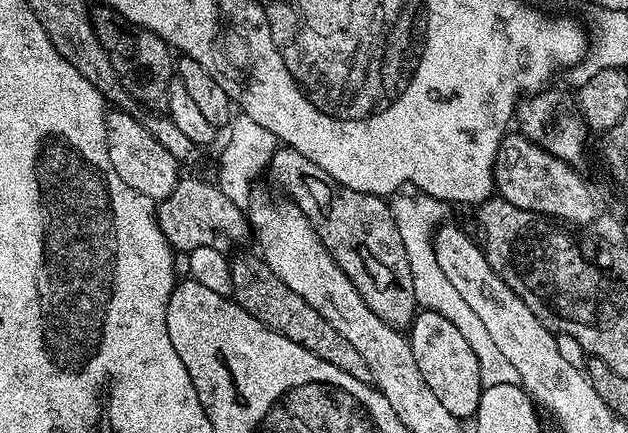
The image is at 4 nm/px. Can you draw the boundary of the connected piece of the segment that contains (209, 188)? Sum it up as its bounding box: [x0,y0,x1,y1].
[155,177,250,251]

